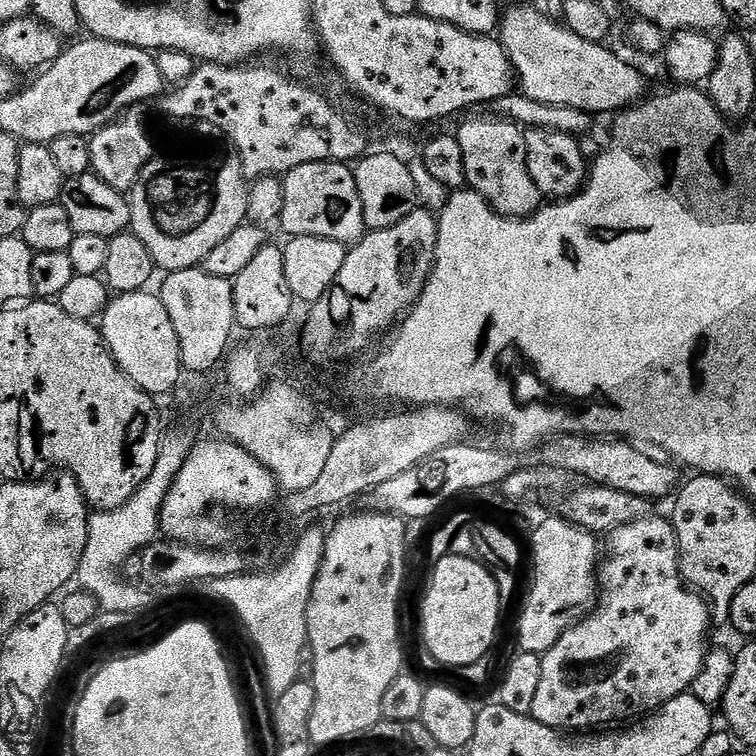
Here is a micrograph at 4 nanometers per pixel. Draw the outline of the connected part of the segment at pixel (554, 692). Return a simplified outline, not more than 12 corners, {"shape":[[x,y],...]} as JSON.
{"shape":[[659,514],[618,526],[598,603],[540,657],[557,730],[691,689],[710,609]]}

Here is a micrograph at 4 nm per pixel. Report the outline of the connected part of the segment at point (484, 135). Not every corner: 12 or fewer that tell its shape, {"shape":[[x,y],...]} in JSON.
{"shape":[[499,118],[455,133],[467,187],[500,216],[532,216],[542,197],[525,129]]}

